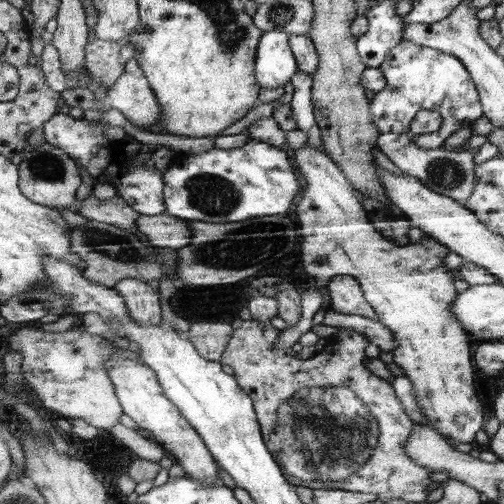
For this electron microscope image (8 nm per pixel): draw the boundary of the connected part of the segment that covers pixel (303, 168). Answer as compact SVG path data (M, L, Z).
M308 144L302 149L289 151L294 152L292 158L297 162L298 176L304 180L304 189L293 214L301 220L301 260L306 272L315 278L321 292L326 292L327 284L333 276L353 276L361 283L365 299L379 316L377 321L394 333L397 347L393 350L393 362L400 366L404 370L404 376L411 380L412 394L430 424L444 438L476 445L476 436L484 420L484 406L480 404L474 388L476 370L472 366L472 350L467 330L451 309L458 290L454 286L454 276L444 266L445 246L426 234L423 236L424 240L408 246L397 246L386 240L376 229L352 182L332 158Z

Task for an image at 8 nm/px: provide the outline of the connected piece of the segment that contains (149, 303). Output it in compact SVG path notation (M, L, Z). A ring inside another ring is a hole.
M137 278L121 280L114 288L124 297L129 317L138 326L162 324L158 288L151 287L148 282L142 282Z

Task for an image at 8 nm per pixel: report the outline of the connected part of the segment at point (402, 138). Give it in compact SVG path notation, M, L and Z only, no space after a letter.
M386 132L380 134L376 144L378 144L378 149L392 160L404 175L412 176L420 180L422 185L433 189L434 192L442 193L442 196L448 196L464 205L474 191L474 183L476 183L474 156L480 147L470 151L458 151L450 148L424 150L424 148L414 144L412 137L414 137L412 132L408 132L408 134Z

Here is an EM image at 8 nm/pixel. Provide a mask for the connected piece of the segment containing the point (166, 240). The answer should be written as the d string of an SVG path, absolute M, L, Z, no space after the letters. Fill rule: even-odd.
M167 212L156 216L140 214L137 227L145 234L144 240L158 248L190 249L193 240L193 230L187 219L170 216Z

